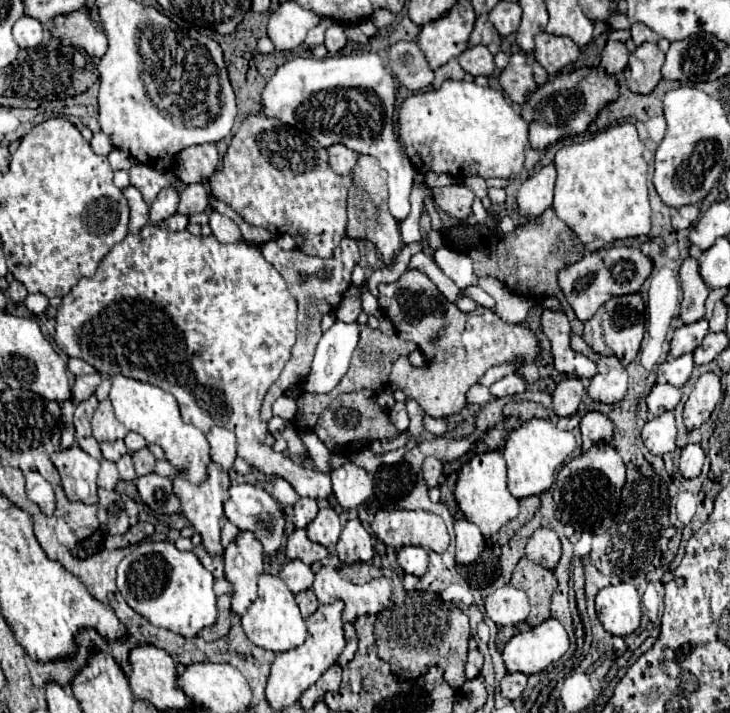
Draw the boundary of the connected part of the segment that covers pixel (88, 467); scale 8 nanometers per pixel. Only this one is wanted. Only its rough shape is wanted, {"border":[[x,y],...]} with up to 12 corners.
{"border":[[77,445],[51,457],[69,501],[99,503],[99,461]]}

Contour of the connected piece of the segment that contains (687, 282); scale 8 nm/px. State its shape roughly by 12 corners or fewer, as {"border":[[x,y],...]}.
{"border":[[687,257],[679,271],[681,321],[705,315],[709,287],[699,259]]}

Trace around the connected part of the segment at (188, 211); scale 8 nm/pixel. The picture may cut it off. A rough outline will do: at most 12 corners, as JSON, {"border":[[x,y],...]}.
{"border":[[203,185],[185,187],[179,193],[177,213],[205,211],[209,199]]}

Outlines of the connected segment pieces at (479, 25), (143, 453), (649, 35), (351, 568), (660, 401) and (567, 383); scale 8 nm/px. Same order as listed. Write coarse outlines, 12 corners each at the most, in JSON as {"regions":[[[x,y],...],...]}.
{"regions":[[[487,15],[477,17],[469,47],[485,45],[493,55],[501,37]],[[149,447],[135,453],[133,465],[139,477],[155,469],[155,455]],[[643,23],[631,27],[635,45],[657,43],[659,35]],[[369,563],[343,565],[339,573],[351,583],[367,583],[381,577],[383,567]],[[657,383],[647,395],[653,415],[673,411],[679,387]],[[563,379],[553,391],[553,409],[559,417],[577,411],[583,383]]]}

